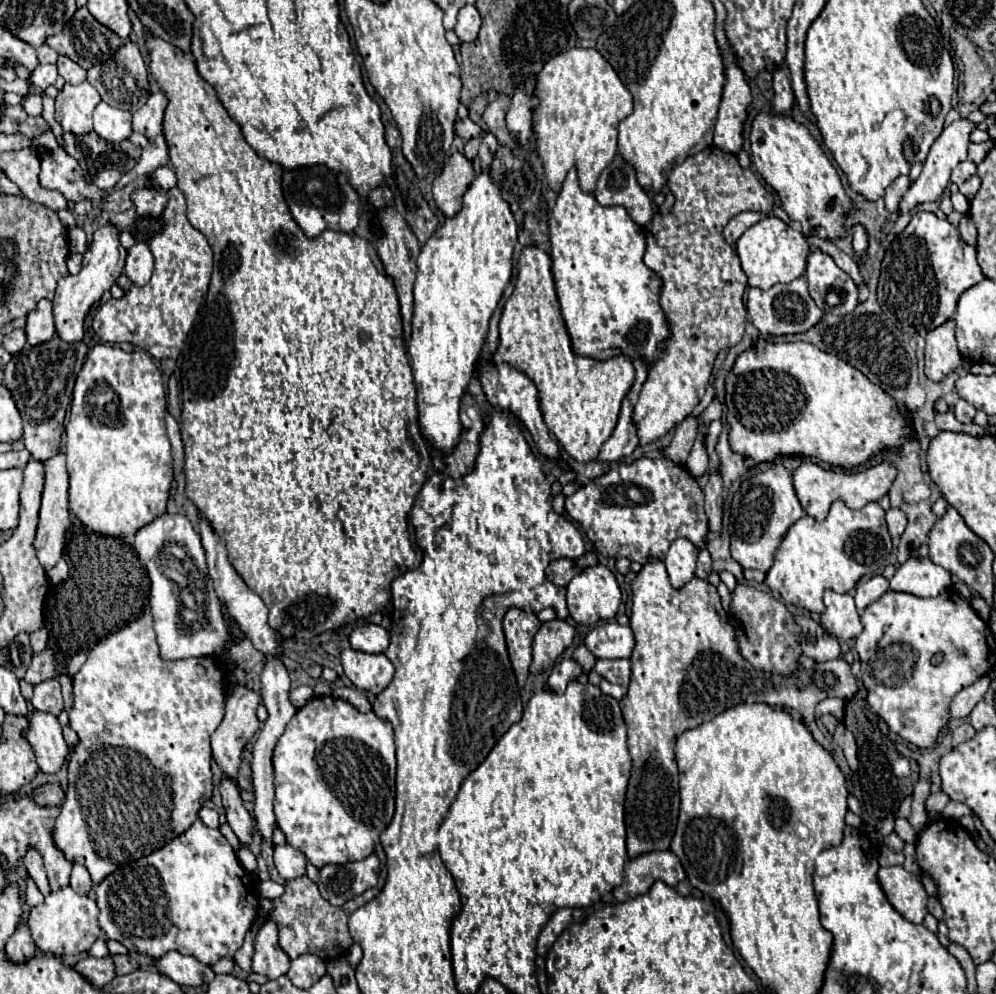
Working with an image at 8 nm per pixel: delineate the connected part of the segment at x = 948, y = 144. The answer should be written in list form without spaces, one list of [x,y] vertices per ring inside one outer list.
[[[959,119],[951,125],[947,125],[943,129],[943,133],[937,137],[937,141],[933,143],[927,159],[925,159],[925,165],[923,165],[923,171],[921,175],[909,185],[907,193],[903,195],[901,203],[899,203],[899,211],[897,215],[903,215],[907,211],[911,211],[913,207],[921,205],[921,203],[929,203],[929,201],[937,201],[941,197],[941,193],[947,189],[949,185],[949,177],[951,177],[951,171],[955,165],[959,165],[961,161],[967,159],[967,145],[969,145],[969,133],[975,129],[977,125],[967,121],[967,119]]]

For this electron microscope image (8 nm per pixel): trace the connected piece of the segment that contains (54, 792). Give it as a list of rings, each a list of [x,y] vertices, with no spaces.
[[[47,783],[33,789],[33,801],[41,807],[59,807],[65,793],[59,783]]]

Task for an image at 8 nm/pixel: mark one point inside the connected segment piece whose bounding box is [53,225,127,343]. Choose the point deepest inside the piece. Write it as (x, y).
(104, 261)

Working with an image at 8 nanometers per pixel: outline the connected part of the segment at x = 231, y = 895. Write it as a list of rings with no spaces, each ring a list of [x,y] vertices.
[[[197,819],[185,833],[169,841],[165,847],[119,867],[95,887],[95,893],[99,907],[99,927],[109,939],[123,943],[129,947],[129,951],[137,951],[153,959],[159,959],[169,951],[179,951],[199,959],[205,965],[213,965],[221,957],[235,955],[235,951],[243,945],[243,937],[253,925],[259,909],[255,881],[241,867],[233,847],[219,833],[219,829],[207,827],[201,823],[201,819]]]

